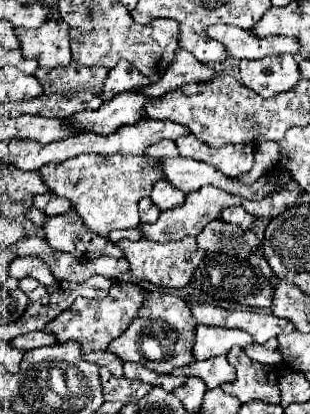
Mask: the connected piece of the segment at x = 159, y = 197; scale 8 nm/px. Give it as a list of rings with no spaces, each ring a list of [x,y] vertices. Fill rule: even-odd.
[[[160,180],[154,184],[152,190],[152,202],[160,208],[160,210],[168,210],[168,208],[176,208],[184,202],[186,194],[182,194],[182,190],[170,186],[170,182]]]

